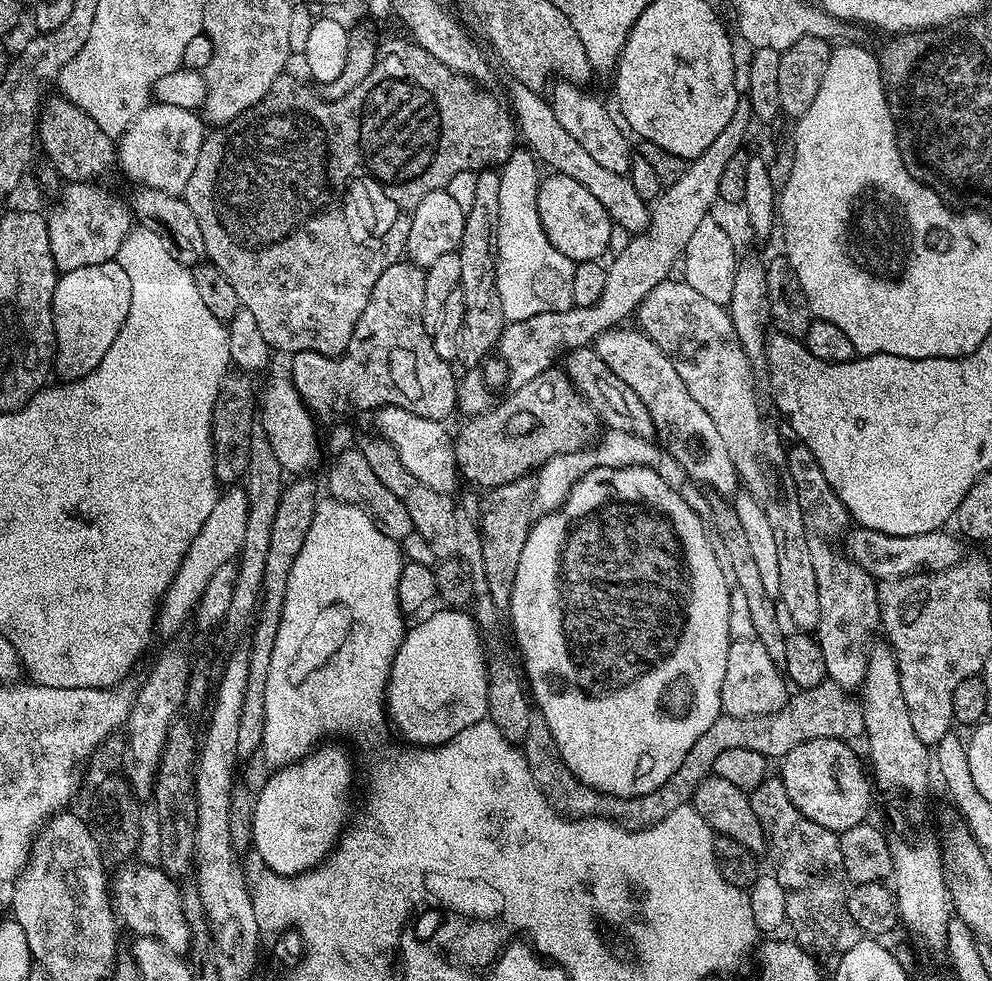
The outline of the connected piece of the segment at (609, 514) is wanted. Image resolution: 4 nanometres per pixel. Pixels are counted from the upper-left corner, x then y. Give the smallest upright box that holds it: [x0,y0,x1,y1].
[506,466,732,798]

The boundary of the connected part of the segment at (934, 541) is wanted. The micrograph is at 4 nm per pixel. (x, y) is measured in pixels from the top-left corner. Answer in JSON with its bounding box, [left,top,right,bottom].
[842,526,962,578]

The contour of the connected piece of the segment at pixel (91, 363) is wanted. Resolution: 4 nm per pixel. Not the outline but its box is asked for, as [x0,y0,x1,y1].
[52,260,130,382]

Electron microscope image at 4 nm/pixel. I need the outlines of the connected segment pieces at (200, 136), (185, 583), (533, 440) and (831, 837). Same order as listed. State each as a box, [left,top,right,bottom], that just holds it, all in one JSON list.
[[118,102,206,193],[155,486,248,636],[454,367,601,490],[750,774,850,950]]

